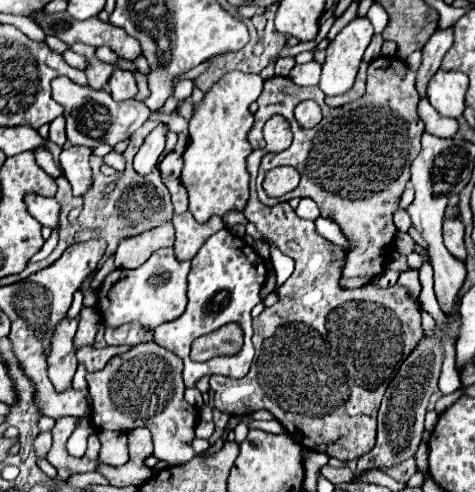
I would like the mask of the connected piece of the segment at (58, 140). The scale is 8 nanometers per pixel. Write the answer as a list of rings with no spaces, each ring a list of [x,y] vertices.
[[[56,117],[52,123],[50,123],[50,133],[48,133],[48,139],[52,143],[56,143],[58,147],[62,147],[66,143],[66,133],[64,133],[64,117]]]

